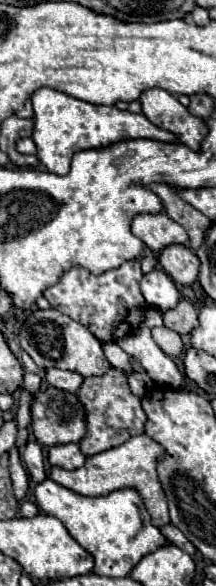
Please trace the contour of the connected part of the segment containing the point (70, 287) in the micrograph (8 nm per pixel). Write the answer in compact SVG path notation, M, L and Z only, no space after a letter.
M124 262L116 270L108 270L104 274L92 274L86 268L74 266L62 274L58 284L50 286L44 292L44 298L50 302L52 308L70 316L72 320L84 324L100 342L112 342L122 336L134 334L138 324L144 318L144 298L138 288L142 280L140 262Z

